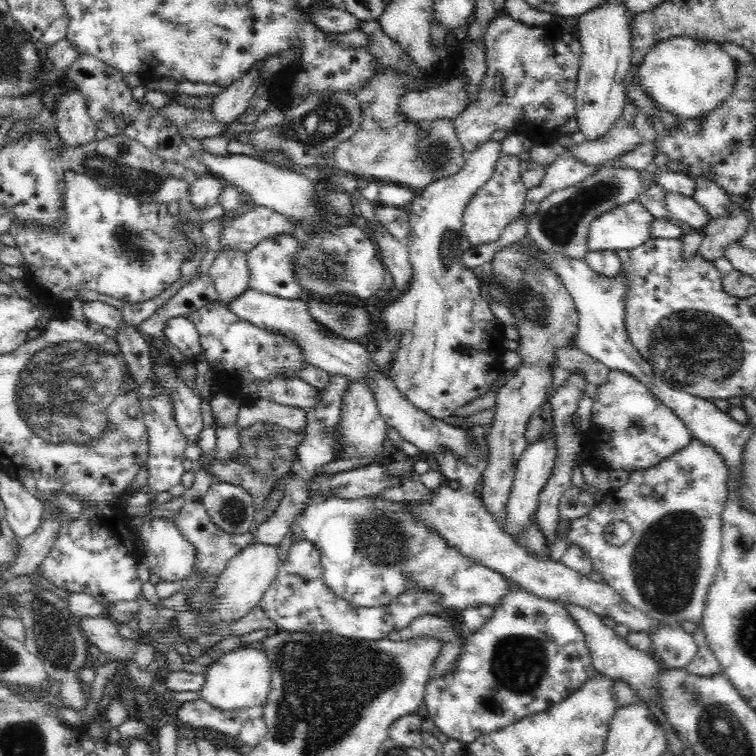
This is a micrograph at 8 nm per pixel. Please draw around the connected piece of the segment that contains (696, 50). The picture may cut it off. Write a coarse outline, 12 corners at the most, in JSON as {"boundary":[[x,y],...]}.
{"boundary":[[668,38],[635,66],[676,117],[725,102],[738,66],[712,41]]}

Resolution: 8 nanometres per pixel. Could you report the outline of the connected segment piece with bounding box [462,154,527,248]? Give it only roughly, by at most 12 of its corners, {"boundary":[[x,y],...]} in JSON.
{"boundary":[[502,154],[462,215],[471,248],[496,241],[527,188]]}

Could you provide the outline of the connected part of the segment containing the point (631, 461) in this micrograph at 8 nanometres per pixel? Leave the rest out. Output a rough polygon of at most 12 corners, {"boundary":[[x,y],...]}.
{"boundary":[[611,371],[590,436],[608,468],[648,469],[692,440],[630,373]]}

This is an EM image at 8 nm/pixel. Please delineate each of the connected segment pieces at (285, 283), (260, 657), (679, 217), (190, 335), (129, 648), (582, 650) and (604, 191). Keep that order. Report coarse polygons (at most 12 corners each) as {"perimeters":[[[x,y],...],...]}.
{"perimeters":[[[294,235],[264,238],[247,252],[249,287],[310,299],[293,263]],[[242,646],[207,667],[200,699],[218,710],[263,706],[270,665]],[[666,189],[664,208],[692,229],[710,224],[708,211],[693,198]],[[185,316],[163,324],[165,340],[186,361],[201,352],[198,333]],[[106,616],[80,618],[86,640],[112,660],[134,654],[139,636],[123,636]],[[508,579],[423,706],[465,745],[595,672],[568,609]],[[608,162],[545,196],[527,235],[585,260],[591,220],[636,202],[656,177]]]}

